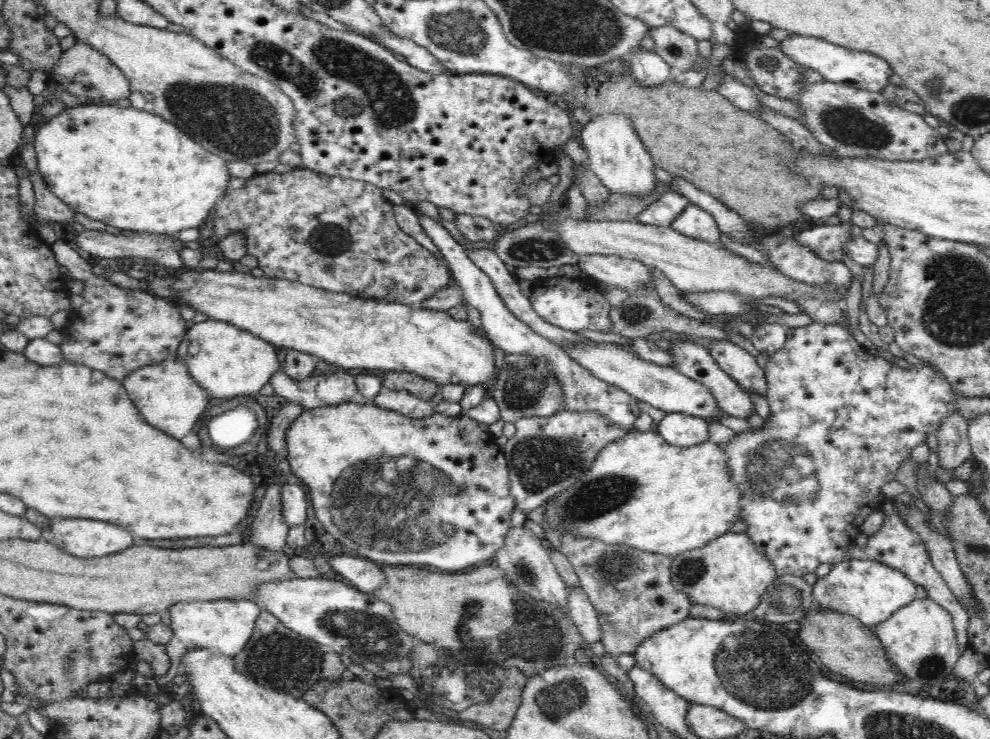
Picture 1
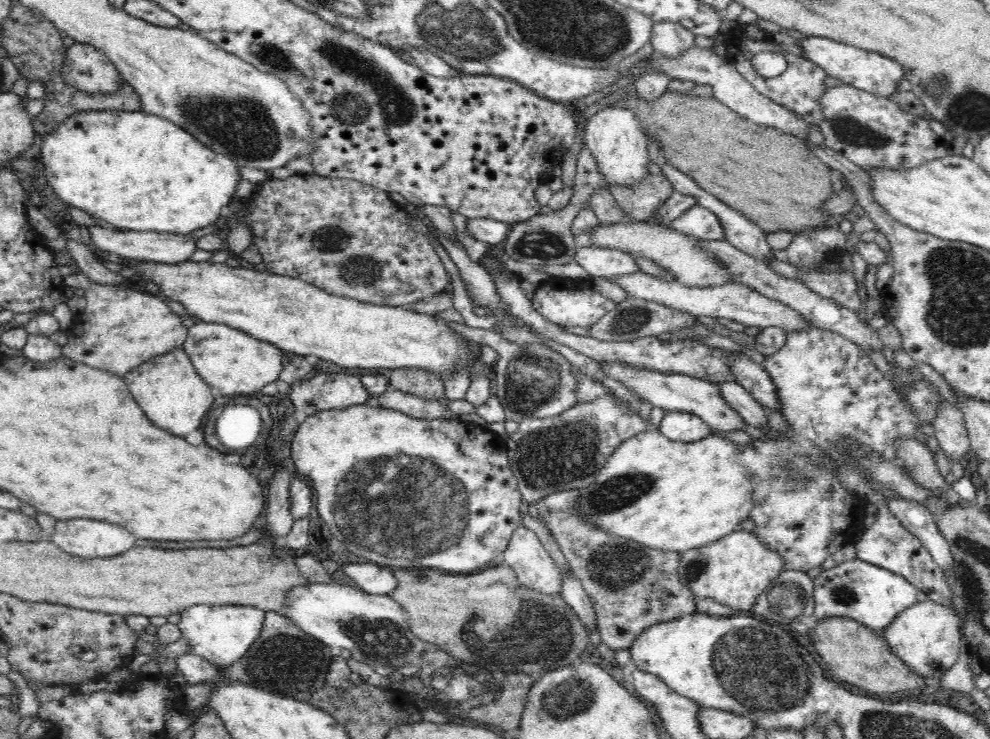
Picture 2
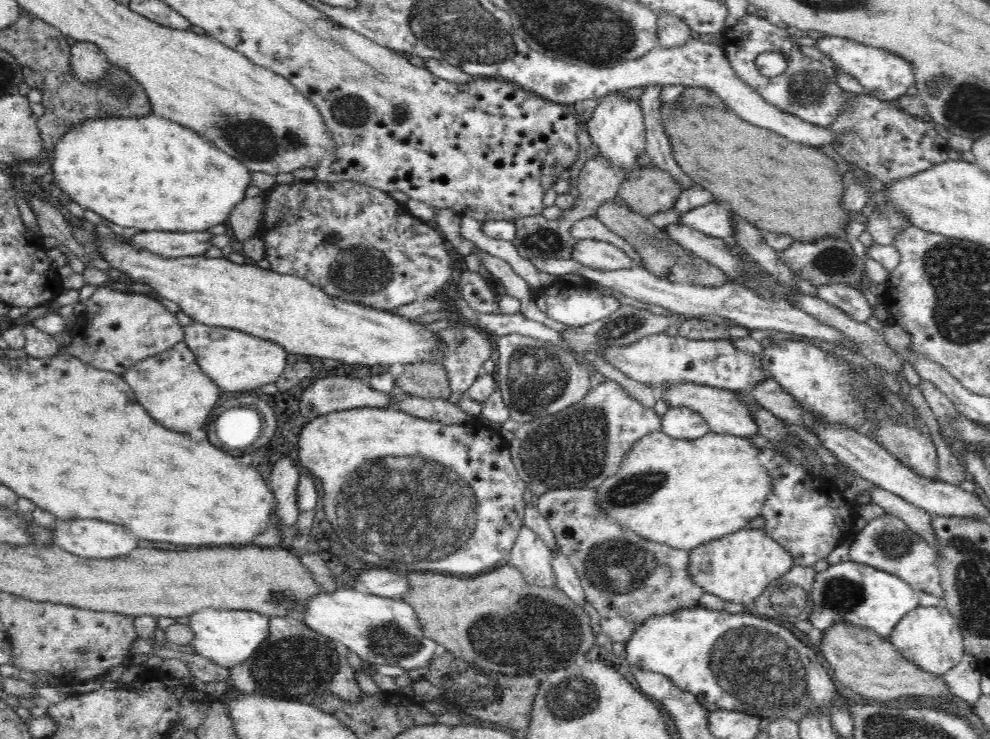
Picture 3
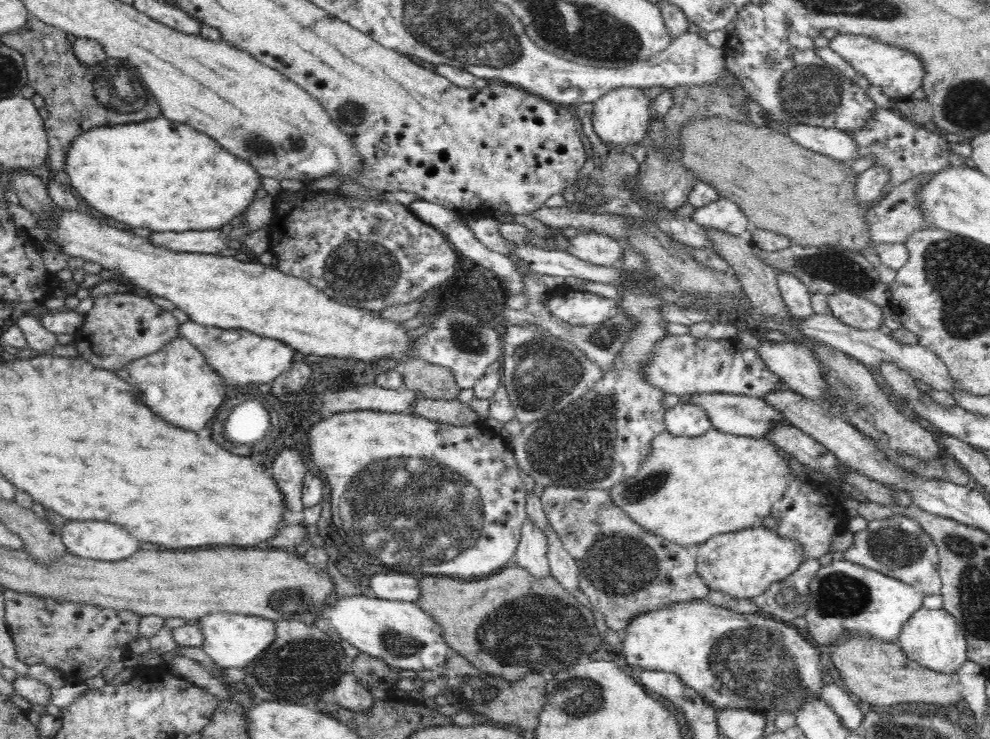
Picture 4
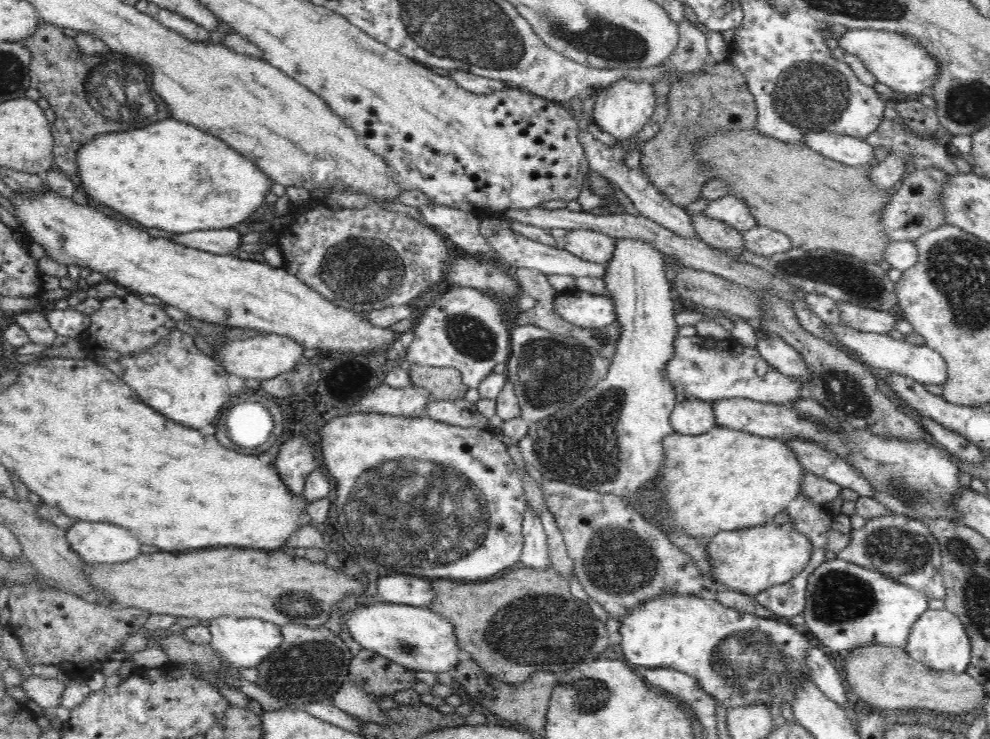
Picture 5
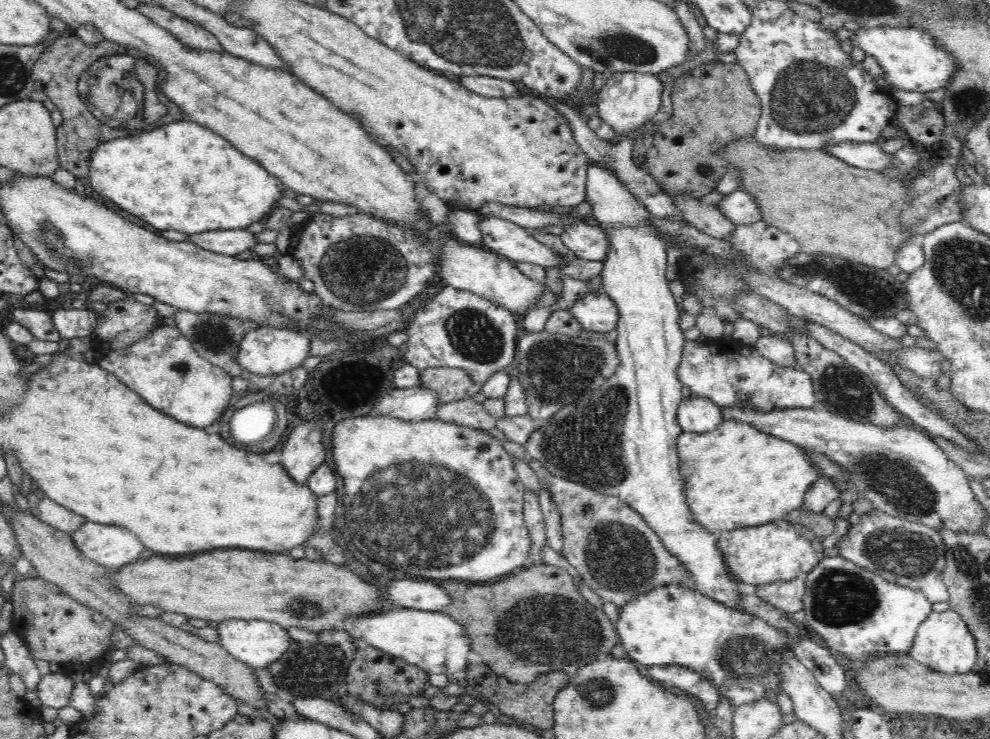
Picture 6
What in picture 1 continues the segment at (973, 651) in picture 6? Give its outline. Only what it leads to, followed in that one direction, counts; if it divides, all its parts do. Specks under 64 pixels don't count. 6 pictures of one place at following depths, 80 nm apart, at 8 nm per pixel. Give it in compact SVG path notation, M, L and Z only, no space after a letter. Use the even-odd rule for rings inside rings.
M930 597L914 599L910 604L897 610L880 625L872 628L874 634L880 639L886 656L892 661L895 669L910 680L918 680L926 686L940 686L946 680L950 681L950 674L960 654L957 632L954 627L952 615Z

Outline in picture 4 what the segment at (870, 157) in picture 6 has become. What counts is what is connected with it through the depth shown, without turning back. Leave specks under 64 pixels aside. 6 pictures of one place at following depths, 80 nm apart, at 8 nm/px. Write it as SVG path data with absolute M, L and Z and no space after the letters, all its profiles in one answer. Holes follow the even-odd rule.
M790 123L785 128L784 136L799 146L843 163L850 164L859 158L858 145L848 134L838 129Z

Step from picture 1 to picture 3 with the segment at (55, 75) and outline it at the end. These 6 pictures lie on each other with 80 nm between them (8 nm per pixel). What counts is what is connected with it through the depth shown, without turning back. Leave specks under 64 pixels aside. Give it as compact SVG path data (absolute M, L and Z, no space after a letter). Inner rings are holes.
M86 41L71 46L69 63L72 74L84 84L105 81L111 64L98 45Z

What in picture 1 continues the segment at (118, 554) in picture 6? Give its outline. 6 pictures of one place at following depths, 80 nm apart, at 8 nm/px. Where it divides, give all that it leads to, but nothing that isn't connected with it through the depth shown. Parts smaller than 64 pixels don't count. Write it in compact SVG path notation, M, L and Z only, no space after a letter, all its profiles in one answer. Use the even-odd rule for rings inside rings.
M69 518L51 522L55 545L78 558L104 557L133 545L133 534L94 519Z

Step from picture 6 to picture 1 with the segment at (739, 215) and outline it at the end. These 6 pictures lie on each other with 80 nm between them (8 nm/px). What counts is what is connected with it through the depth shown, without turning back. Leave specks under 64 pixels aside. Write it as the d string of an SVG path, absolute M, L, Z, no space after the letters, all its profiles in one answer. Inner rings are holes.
M690 203L675 218L670 226L687 237L700 239L709 243L720 242L721 230L716 219L706 210Z

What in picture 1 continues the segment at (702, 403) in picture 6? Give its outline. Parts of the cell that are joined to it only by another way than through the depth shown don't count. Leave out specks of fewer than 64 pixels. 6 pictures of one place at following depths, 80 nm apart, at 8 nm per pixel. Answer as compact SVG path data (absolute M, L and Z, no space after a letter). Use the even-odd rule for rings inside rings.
M668 413L656 431L672 446L698 446L708 440L708 427L704 419L683 413Z

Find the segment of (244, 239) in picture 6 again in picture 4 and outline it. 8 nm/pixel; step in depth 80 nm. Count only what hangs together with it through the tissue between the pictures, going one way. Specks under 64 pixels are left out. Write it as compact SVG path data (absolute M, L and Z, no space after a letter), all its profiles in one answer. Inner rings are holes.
M220 229L208 230L208 231L186 231L185 233L178 233L174 231L168 231L163 233L157 233L153 231L147 238L154 246L158 248L169 248L172 252L194 252L200 254L219 254L219 252L228 248L230 240L227 239L228 234L222 233Z

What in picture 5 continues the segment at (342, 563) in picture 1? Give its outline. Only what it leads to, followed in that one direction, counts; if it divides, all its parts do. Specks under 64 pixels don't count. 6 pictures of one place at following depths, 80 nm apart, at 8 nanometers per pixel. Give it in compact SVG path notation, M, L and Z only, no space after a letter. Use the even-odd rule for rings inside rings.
M384 576L378 580L378 594L390 603L426 607L435 599L430 584L416 576Z

